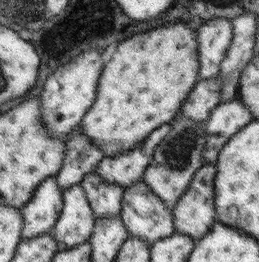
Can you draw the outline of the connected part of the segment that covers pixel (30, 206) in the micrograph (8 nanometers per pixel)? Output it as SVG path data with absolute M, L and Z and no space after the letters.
M58 176L48 178L35 198L24 207L25 233L24 238L38 237L52 233L65 210L65 191Z

